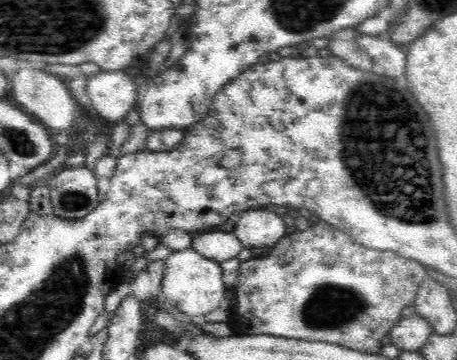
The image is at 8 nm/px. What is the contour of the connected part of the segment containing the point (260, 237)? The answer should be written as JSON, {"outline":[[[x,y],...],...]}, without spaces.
{"outline":[[[250,208],[240,212],[232,232],[245,247],[273,248],[289,230],[277,213],[265,208]]]}

